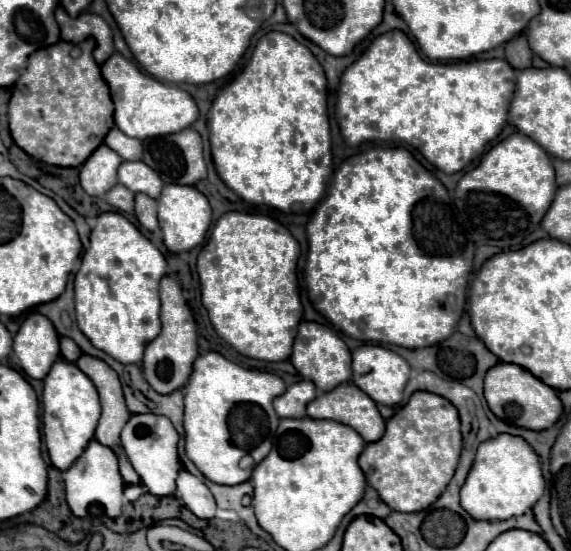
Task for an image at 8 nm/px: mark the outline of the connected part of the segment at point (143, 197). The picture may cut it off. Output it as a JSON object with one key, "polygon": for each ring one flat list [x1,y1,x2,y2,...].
{"polygon":[[137,194,135,196,135,216,145,230,154,231,159,227,157,202,153,198,149,198,147,194]]}

